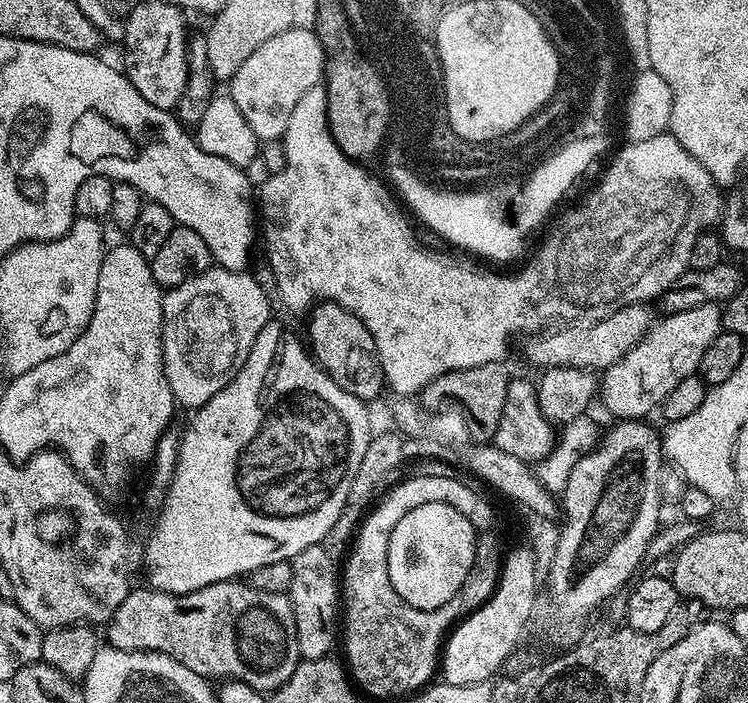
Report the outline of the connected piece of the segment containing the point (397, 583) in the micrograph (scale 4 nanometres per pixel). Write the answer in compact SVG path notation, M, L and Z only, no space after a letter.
M426 502L426 506L410 510L410 514L406 514L402 522L394 526L388 539L388 577L394 590L406 604L427 612L450 602L450 598L458 594L462 582L466 582L468 575L473 572L477 543L478 529L458 510L454 510L454 506L446 506L442 502Z

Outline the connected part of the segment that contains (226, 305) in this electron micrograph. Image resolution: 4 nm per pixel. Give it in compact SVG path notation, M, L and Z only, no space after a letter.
M219 266L208 268L204 272L192 276L186 282L167 289L162 299L162 358L166 382L170 382L172 396L181 409L195 410L200 408L218 390L222 390L242 370L250 350L254 346L254 338L262 334L262 326L270 323L268 316L269 293L260 284L255 275L248 276L247 271L231 272Z

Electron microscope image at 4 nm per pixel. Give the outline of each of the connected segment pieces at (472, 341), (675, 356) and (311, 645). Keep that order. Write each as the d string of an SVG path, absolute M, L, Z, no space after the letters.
M323 83L315 84L310 90L306 90L306 94L302 94L302 98L298 98L298 106L294 106L294 114L290 114L290 126L286 126L282 139L286 152L286 166L281 173L272 174L269 180L258 188L258 216L259 219L260 216L264 219L262 244L264 240L264 248L268 251L269 265L267 264L267 267L272 273L274 292L280 295L281 302L292 312L304 314L325 300L333 300L338 306L356 315L374 338L374 346L377 347L378 358L384 368L387 387L389 389L392 387L397 392L395 395L400 398L412 398L423 393L428 384L434 382L434 378L447 372L482 366L486 362L495 360L503 361L504 351L508 348L508 339L518 335L519 332L540 334L565 322L601 320L631 304L648 304L655 301L662 293L675 285L676 279L683 272L688 271L694 242L698 242L702 233L715 229L719 225L726 203L725 197L723 195L720 197L721 185L712 181L712 175L672 135L665 134L645 140L633 140L625 143L625 148L613 158L612 165L605 170L604 177L597 182L596 189L581 204L574 205L549 230L548 237L541 242L540 249L533 254L532 261L521 272L516 272L513 276L503 276L500 272L479 268L468 260L459 260L448 252L427 248L426 245L416 241L416 232L412 229L411 222L404 217L405 209L401 207L397 197L391 191L388 193L384 189L385 181L383 179L380 181L378 177L371 176L366 169L360 168L364 166L348 156L334 142L332 132L328 128L328 90Z
M715 304L694 306L694 310L682 310L682 314L664 316L660 321L653 323L640 341L627 352L622 359L614 362L609 368L603 369L602 379L598 384L598 396L610 411L620 420L639 420L647 417L647 412L652 412L663 405L664 400L682 382L682 378L693 375L702 362L702 354L706 354L706 346L714 342L714 338L721 332L720 308Z
M323 543L306 546L293 556L290 563L292 577L286 593L294 610L296 637L301 657L306 660L321 660L333 650L332 643L338 640L338 617L342 612L341 573L338 560L324 549Z

